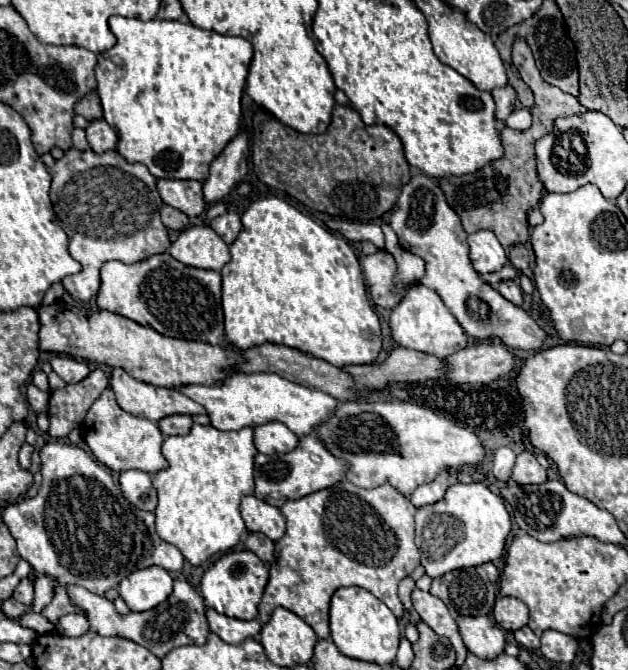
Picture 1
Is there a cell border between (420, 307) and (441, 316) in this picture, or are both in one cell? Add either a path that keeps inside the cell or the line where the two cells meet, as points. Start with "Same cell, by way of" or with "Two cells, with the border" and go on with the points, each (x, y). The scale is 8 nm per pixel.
Same cell, by way of (433, 322)

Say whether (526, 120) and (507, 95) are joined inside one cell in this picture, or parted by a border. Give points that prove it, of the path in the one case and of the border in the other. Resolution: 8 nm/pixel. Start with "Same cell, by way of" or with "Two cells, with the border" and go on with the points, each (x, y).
Two cells, with the border (503, 123), (508, 119), (508, 116), (510, 116), (510, 114), (515, 109)

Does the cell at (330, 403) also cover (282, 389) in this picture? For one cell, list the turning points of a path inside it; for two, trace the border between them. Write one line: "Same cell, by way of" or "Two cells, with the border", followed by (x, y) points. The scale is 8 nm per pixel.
Same cell, by way of (316, 404), (302, 409)

